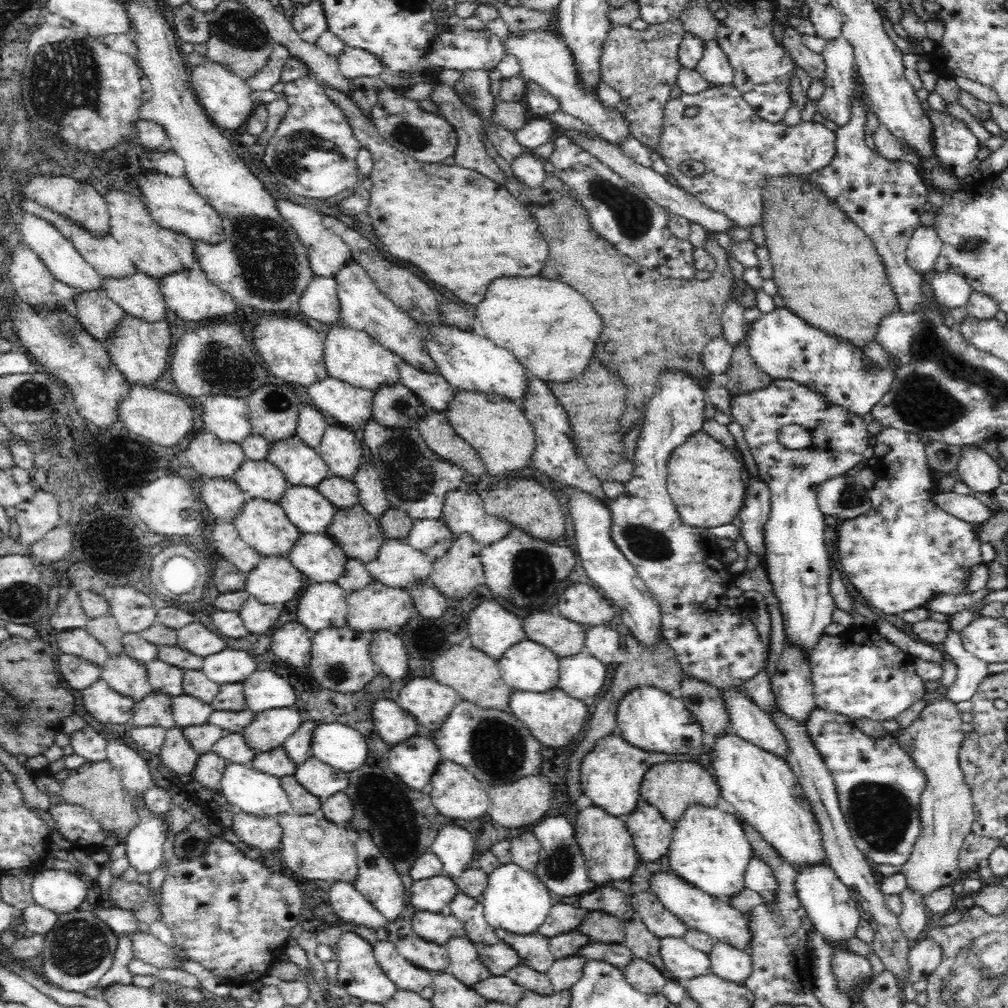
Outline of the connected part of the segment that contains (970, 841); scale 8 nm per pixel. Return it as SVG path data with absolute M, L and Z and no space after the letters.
M970 833L958 852L961 877L977 877L980 860L986 860L995 848L1002 846L1000 839Z

